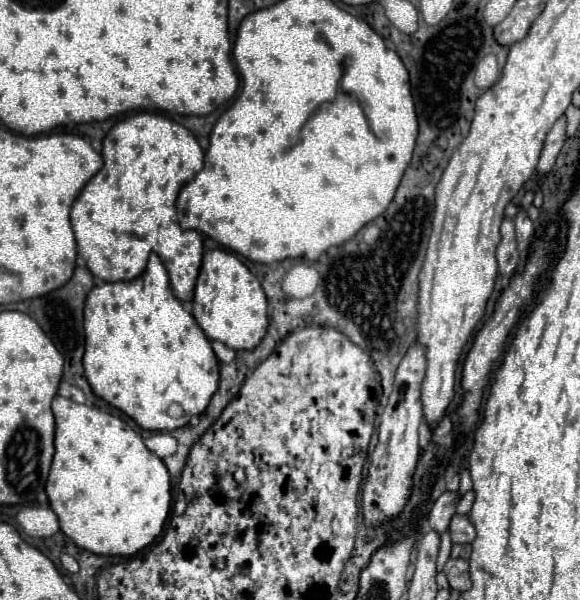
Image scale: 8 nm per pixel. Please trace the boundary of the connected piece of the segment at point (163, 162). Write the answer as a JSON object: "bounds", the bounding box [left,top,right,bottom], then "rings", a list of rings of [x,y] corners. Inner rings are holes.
{"bounds":[71,113,205,301],"rings":[[[135,113],[119,121],[103,139],[103,167],[85,183],[71,207],[71,227],[77,239],[77,253],[85,259],[89,271],[103,281],[131,281],[143,273],[149,253],[157,253],[169,273],[171,289],[179,301],[191,301],[195,279],[199,275],[203,241],[197,231],[183,231],[177,221],[175,201],[179,189],[191,175],[205,167],[205,153],[189,129],[159,113]]]}

